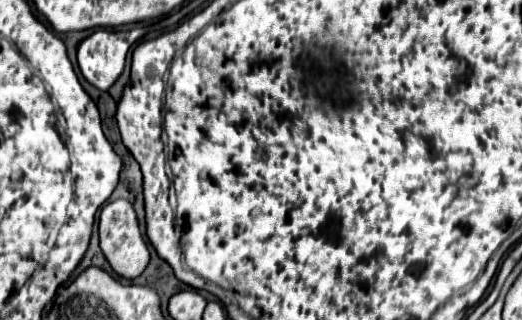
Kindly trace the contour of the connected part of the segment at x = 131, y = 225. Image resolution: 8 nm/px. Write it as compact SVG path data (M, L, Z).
M127 200L109 202L101 210L101 220L99 220L99 246L101 246L101 252L105 254L107 262L111 264L111 268L121 278L133 280L133 278L141 276L141 272L147 268L147 264L149 264L149 250L147 250L147 244L145 244L145 240L141 236L135 210L133 210L133 206Z

